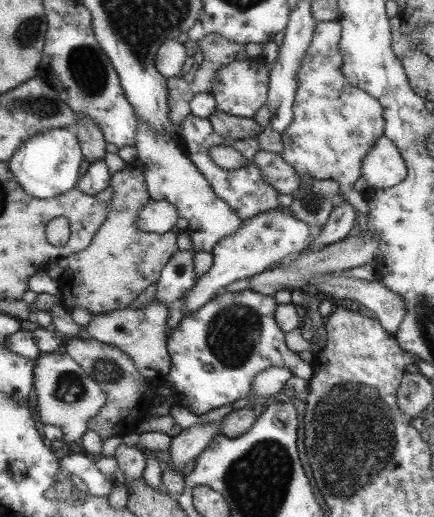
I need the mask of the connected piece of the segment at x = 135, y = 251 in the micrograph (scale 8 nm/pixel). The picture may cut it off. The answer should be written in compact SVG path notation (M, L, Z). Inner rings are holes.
M125 164L110 176L113 194L108 201L105 220L98 226L88 247L66 256L67 266L58 280L60 303L66 310L80 306L95 315L129 307L147 286L157 282L168 258L178 252L173 234L149 234L135 227L137 211L150 200L143 171L143 168L139 170Z

